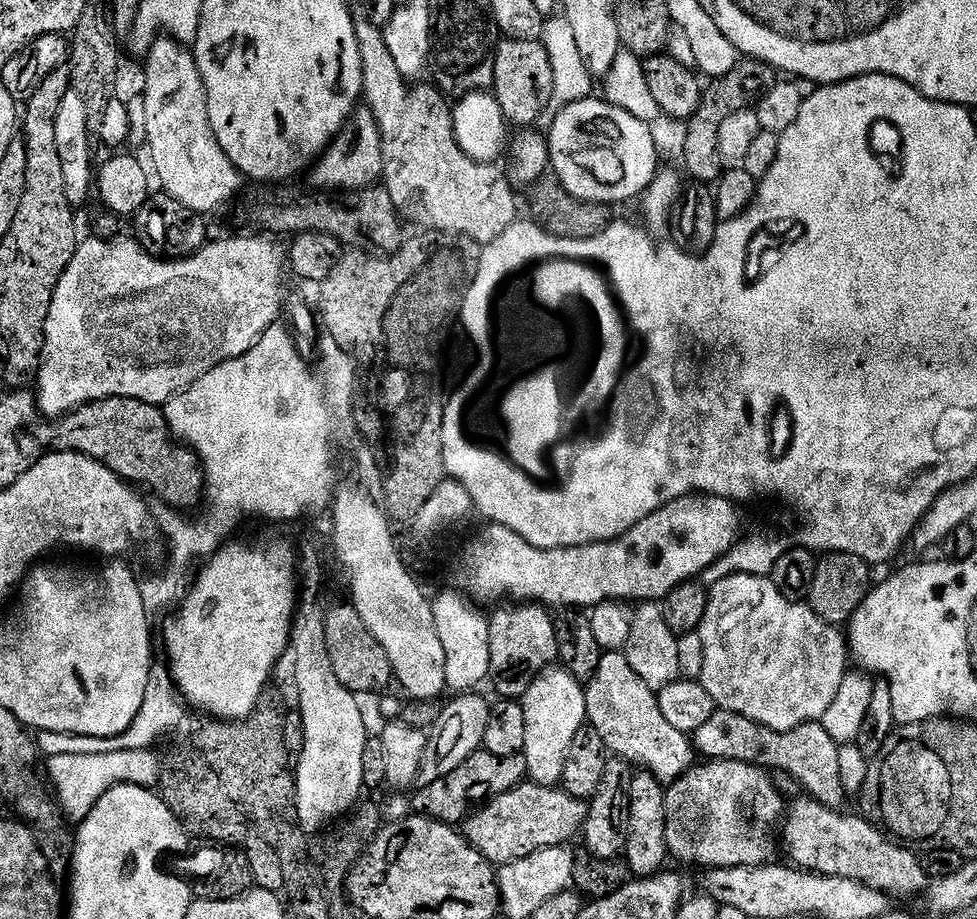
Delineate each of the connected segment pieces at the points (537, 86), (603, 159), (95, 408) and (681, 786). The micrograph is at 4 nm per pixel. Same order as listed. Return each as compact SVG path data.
M504 38L497 43L496 65L491 87L494 89L498 106L502 106L504 117L508 119L509 125L535 125L539 115L548 108L548 103L551 100L552 77L550 58L540 40Z
M589 98L576 101L566 106L554 118L554 122L546 132L548 137L548 153L552 159L550 165L560 185L574 198L589 200L595 204L617 206L623 200L643 197L647 188L658 173L656 166L656 140L652 137L653 129L640 121L633 114L618 106L608 104L604 98Z
M111 396L105 400L94 400L91 404L82 404L78 408L73 408L49 424L52 425L40 432L41 438L48 440L49 449L57 452L77 452L89 456L91 460L99 460L107 464L111 472L133 485L145 484L146 487L153 488L166 503L176 507L173 509L201 507L202 497L206 492L204 465L191 448L174 439L173 429L164 416L161 405L147 404L129 396Z
M737 760L697 763L683 776L667 785L664 805L666 806L666 846L673 861L676 859L684 864L705 864L705 869L711 870L738 866L758 868L762 864L771 864L777 859L778 825L785 819L786 800L774 786L771 775L758 764L747 764Z

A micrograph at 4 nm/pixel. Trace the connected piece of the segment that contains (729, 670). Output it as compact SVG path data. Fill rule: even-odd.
M737 572L735 576L727 576L717 584L711 585L706 614L698 631L702 638L702 646L706 650L706 662L702 666L699 683L704 685L706 694L710 694L710 698L714 698L717 709L742 714L754 723L766 726L770 730L789 732L803 724L820 721L826 714L830 702L834 702L834 698L838 694L838 686L842 686L842 678L850 671L850 653L845 633L837 625L827 624L825 620L818 618L818 614L814 614L814 610L808 607L807 603L785 598L778 590L778 586L774 586L772 579L766 576L751 576Z

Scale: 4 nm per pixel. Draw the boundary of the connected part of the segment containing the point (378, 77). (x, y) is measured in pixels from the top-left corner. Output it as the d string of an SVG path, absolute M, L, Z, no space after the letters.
M363 18L356 20L356 37L358 38L358 50L362 54L362 78L364 79L364 95L363 99L368 100L367 107L370 109L372 117L376 120L376 124L380 127L380 141L382 142L382 158L384 159L384 171L382 173L382 187L390 194L390 198L394 202L394 206L405 217L416 215L424 224L429 224L432 228L437 228L440 232L449 232L452 236L464 236L474 240L479 246L487 246L493 244L502 234L506 232L510 225L515 224L519 219L518 206L514 196L514 186L509 182L507 173L500 169L496 169L495 163L479 164L477 160L471 160L470 157L460 147L456 141L454 134L454 122L452 121L451 103L447 104L445 93L431 83L417 83L410 86L409 81L404 79L404 75L400 73L398 68L394 66L394 58L390 58L390 52L386 50L386 38L381 29L375 28L369 20Z

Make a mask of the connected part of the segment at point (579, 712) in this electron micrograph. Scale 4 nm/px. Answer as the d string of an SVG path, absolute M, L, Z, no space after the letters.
M556 670L545 671L522 697L526 714L526 746L523 754L528 767L527 779L547 788L561 783L560 775L570 742L576 731L585 727L588 719L585 685L568 671L552 671Z

